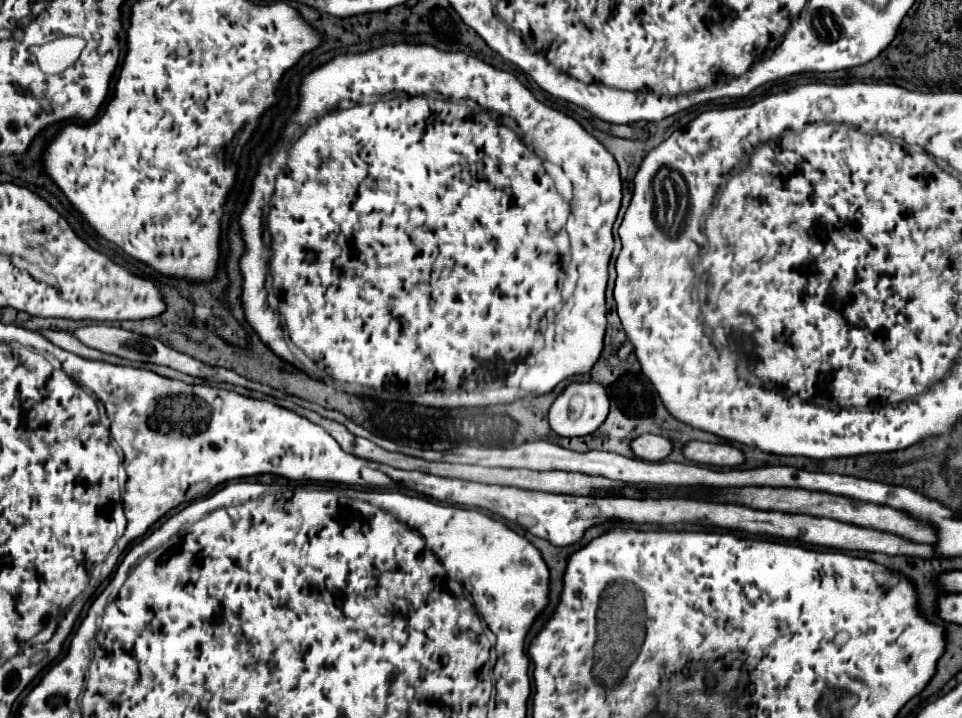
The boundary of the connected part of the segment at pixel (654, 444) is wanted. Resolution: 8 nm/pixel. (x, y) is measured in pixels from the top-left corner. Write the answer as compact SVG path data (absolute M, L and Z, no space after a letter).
M642 435L642 437L636 437L632 443L632 453L638 457L638 459L644 459L644 461L662 461L670 455L672 451L672 443L660 435Z

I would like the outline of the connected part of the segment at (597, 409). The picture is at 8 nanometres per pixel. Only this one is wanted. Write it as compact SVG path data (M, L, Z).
M598 381L570 383L550 407L550 427L562 437L594 433L608 415L608 395Z

